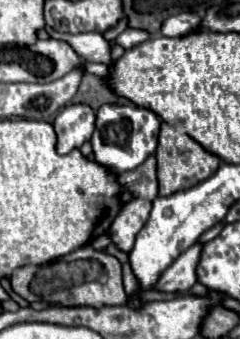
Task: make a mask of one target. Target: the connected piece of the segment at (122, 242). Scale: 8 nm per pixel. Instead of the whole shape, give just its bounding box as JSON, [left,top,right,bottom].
[110,155,158,251]

